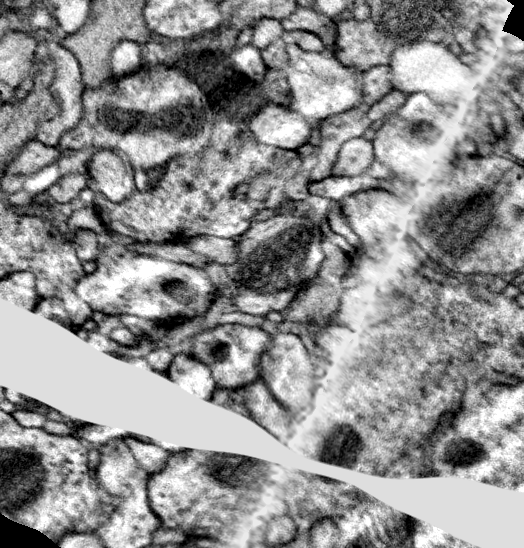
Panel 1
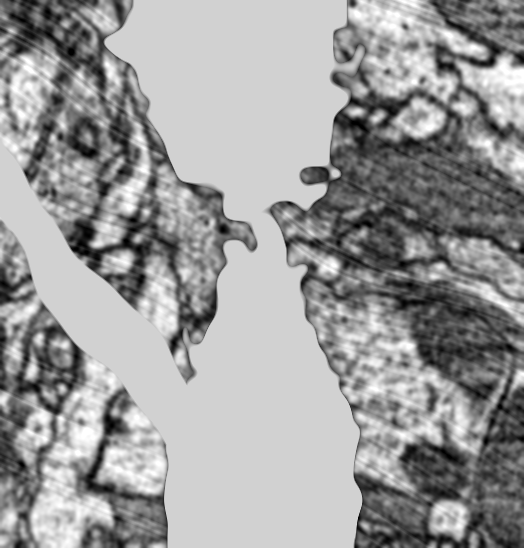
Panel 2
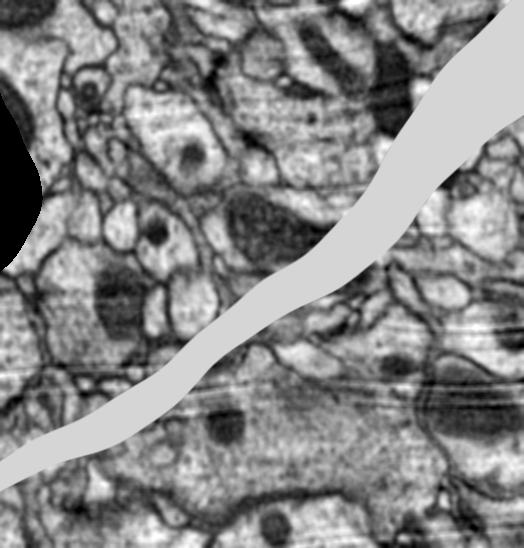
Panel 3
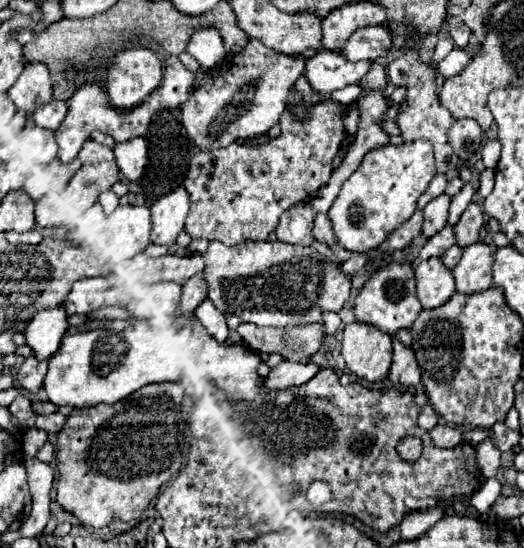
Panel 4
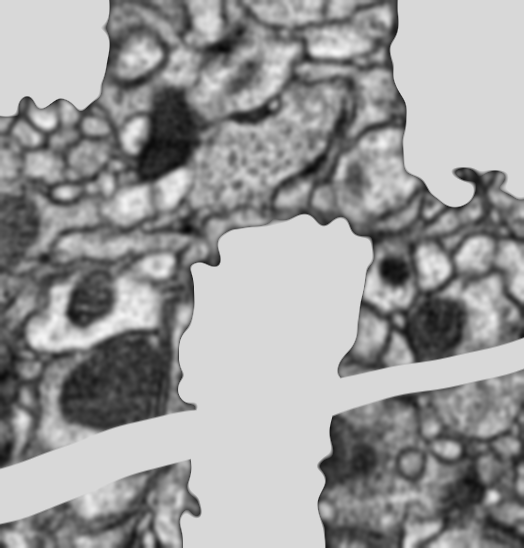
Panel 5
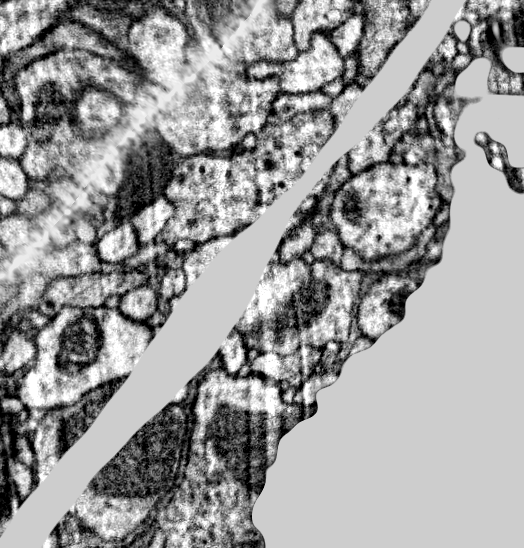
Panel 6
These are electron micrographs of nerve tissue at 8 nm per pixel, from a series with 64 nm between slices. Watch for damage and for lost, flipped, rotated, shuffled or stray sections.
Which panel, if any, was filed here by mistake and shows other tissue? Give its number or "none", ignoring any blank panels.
2

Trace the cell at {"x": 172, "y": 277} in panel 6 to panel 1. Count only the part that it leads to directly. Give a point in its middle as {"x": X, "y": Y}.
{"x": 335, "y": 188}

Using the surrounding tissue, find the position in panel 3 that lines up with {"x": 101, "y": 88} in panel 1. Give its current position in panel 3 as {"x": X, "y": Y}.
{"x": 322, "y": 3}

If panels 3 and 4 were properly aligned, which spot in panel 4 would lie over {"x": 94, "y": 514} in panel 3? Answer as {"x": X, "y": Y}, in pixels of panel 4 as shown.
{"x": 492, "y": 536}

